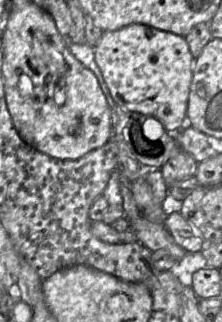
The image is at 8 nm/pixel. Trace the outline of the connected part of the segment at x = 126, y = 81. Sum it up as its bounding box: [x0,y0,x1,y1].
[94,24,195,133]

